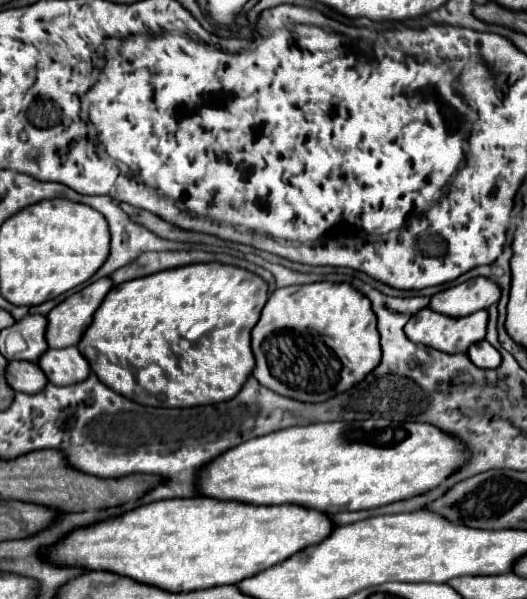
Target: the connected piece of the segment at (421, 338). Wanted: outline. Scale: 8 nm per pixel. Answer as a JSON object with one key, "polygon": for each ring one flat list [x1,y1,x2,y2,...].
{"polygon":[[425,308,407,322,405,332,407,332,407,338,415,344,423,344,447,354,459,354,459,352,465,354,471,344,481,342,485,338,487,322,489,322,487,312,475,312,475,316,465,316,465,318,449,318,449,316,433,312,431,308]]}

